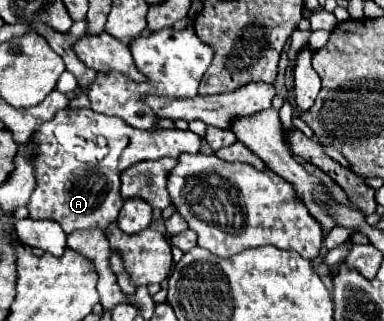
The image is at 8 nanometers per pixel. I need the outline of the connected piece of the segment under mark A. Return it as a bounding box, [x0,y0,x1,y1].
[27,107,201,235]

